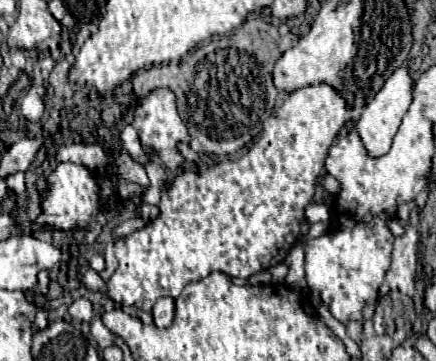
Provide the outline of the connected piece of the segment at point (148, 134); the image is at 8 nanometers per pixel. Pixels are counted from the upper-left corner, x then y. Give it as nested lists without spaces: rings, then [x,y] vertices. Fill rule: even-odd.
[[[155,89],[149,93],[149,97],[135,109],[135,117],[133,117],[133,127],[139,131],[139,139],[145,147],[155,149],[155,155],[163,161],[165,167],[169,169],[179,169],[185,159],[181,155],[181,151],[177,149],[179,141],[189,143],[189,129],[183,123],[183,119],[177,113],[177,97],[171,89]]]

